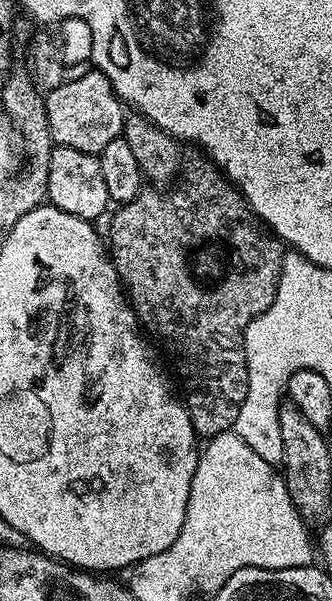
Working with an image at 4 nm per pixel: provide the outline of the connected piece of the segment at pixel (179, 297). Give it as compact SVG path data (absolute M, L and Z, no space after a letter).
M208 159L193 161L184 166L179 180L172 187L162 191L157 187L142 188L141 193L135 199L131 199L127 204L120 206L113 217L113 222L109 225L109 241L107 237L107 249L111 254L114 267L117 268L117 277L129 298L129 304L133 306L138 322L146 330L149 329L161 340L161 345L173 356L173 365L177 368L177 373L181 376L181 385L189 394L184 394L185 409L189 413L189 418L193 424L193 429L197 432L198 438L208 439L228 433L233 428L235 419L239 415L239 407L243 407L243 399L247 395L247 363L245 362L245 329L255 318L271 303L277 294L277 284L281 274L281 259L283 256L283 245L278 238L274 237L261 220L255 216L249 204L241 196L240 189L232 185L227 180L224 173Z

